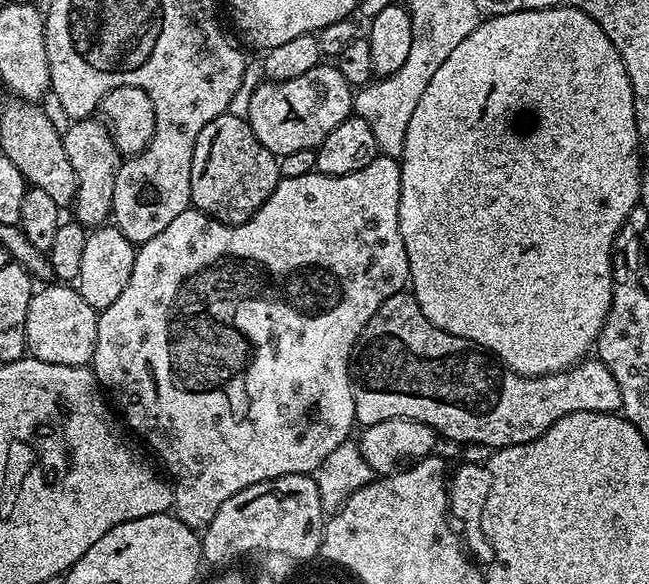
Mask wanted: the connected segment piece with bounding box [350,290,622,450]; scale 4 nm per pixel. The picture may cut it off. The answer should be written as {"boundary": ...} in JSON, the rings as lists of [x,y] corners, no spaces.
{"boundary":[[[408,290],[386,298],[386,302],[382,302],[382,306],[378,306],[374,318],[370,318],[370,322],[366,322],[366,326],[352,350],[350,375],[357,425],[367,426],[374,422],[386,422],[386,418],[410,418],[414,422],[426,422],[426,426],[433,428],[437,437],[453,440],[460,446],[481,444],[482,447],[488,448],[487,450],[518,446],[530,442],[534,438],[546,434],[546,430],[550,426],[554,426],[554,422],[558,422],[558,418],[566,418],[566,414],[578,414],[579,412],[619,413],[622,409],[622,390],[618,390],[618,382],[614,382],[614,374],[610,374],[608,367],[599,358],[585,358],[580,363],[573,364],[570,368],[564,368],[560,372],[551,372],[545,376],[523,376],[515,372],[513,368],[504,367],[503,364],[493,359],[489,353],[477,348],[466,338],[458,338],[454,334],[434,326],[434,322],[430,322],[430,318],[426,318],[426,314],[422,314],[415,296]]]}

